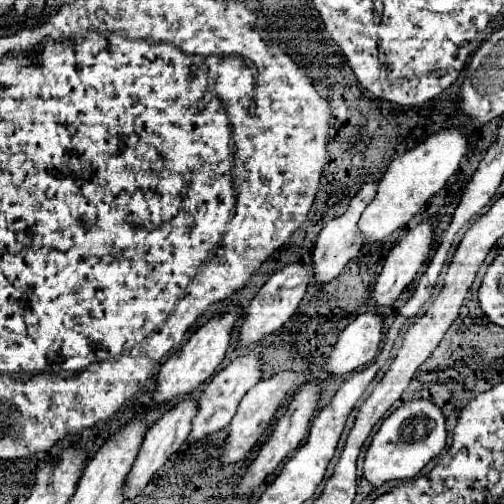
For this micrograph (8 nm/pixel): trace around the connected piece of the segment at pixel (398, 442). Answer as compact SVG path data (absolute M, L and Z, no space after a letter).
M410 401L402 403L394 413L386 417L380 425L364 457L364 477L378 489L394 479L412 479L422 467L434 459L446 445L446 421L444 413L430 401Z

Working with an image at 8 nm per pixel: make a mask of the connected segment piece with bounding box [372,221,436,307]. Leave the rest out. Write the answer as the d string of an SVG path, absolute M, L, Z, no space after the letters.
M436 221L420 223L418 227L414 227L412 231L408 231L408 235L398 245L394 245L394 249L390 249L390 253L386 257L386 263L382 267L382 273L378 275L378 281L374 283L374 289L372 289L372 299L376 301L378 307L392 307L392 303L398 301L400 293L420 273L420 269L424 267L424 263L426 263L426 259L430 257L430 251L432 251L434 225L436 225Z

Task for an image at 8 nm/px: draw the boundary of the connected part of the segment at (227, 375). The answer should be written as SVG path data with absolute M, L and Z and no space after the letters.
M260 347L250 349L246 355L234 357L226 369L222 369L220 373L216 373L216 375L210 379L210 383L206 385L206 389L202 391L202 395L200 395L200 399L198 399L198 413L196 413L194 419L192 419L192 431L190 431L188 439L186 439L188 443L202 441L204 437L208 437L208 435L212 435L212 433L224 429L224 427L232 421L240 399L242 399L242 397L248 393L248 389L252 389L252 387L260 381L260 377L262 377L262 373L260 373L260 367L262 367L260 359L262 359L262 349L260 349Z

